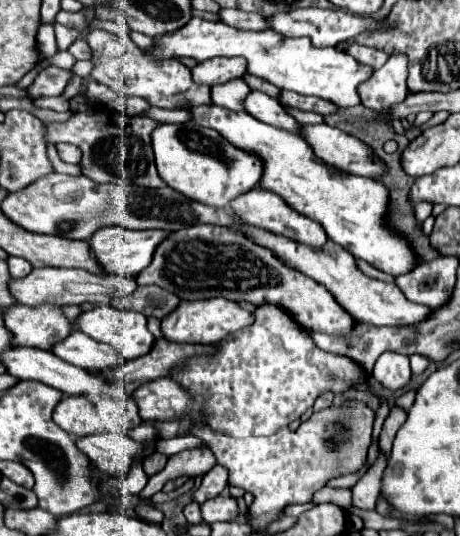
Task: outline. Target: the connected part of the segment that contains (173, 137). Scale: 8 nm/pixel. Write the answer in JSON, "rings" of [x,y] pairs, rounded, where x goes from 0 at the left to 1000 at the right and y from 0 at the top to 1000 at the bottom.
{"rings":[[[424,226],[393,233],[346,233],[333,248],[333,282],[346,330],[393,364],[454,386],[493,390],[507,371],[554,353],[572,330],[572,300],[563,289],[528,282],[463,241],[446,241]]]}

